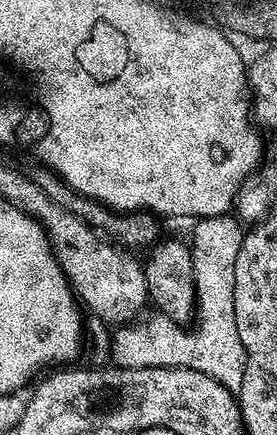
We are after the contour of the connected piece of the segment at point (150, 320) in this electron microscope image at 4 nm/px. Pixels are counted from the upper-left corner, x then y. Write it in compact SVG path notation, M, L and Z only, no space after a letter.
M230 213L198 219L195 224L192 250L197 312L192 325L182 326L164 315L152 313L137 321L115 326L110 331L108 359L113 366L124 369L149 367L194 369L196 373L204 373L236 393L244 381L246 364L246 350L240 341L240 333L236 333L234 300L236 257L240 253L244 227Z

